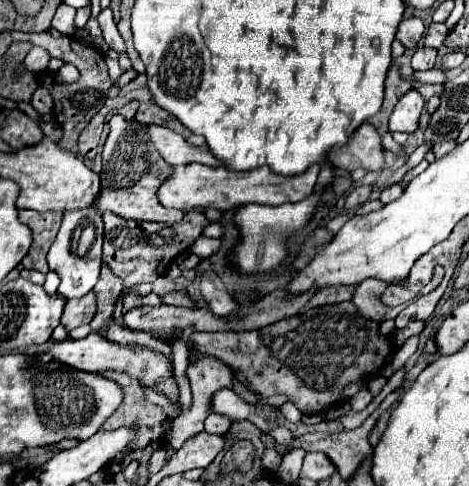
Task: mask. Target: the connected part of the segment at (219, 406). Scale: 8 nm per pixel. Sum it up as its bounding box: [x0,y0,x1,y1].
[211,388,257,422]

